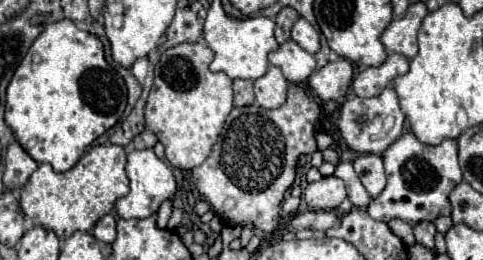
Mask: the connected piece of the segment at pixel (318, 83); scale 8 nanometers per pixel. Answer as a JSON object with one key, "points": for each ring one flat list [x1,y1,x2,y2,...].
{"points":[[338,59,314,71,308,79,308,85,312,87,314,95,320,101,336,101,338,97,346,95,352,83,352,77,354,77,352,63,348,59]]}

